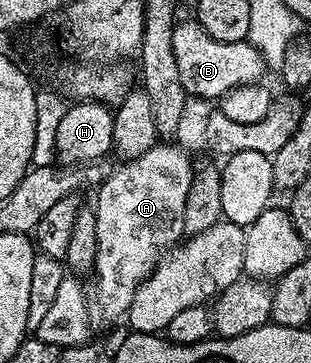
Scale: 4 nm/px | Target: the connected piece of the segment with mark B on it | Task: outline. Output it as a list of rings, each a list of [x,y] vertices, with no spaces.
[[[195,19],[177,20],[174,31],[174,59],[178,59],[178,76],[182,78],[182,87],[189,98],[225,97],[243,85],[254,85],[265,80],[264,65],[266,58],[247,40],[238,43],[222,43],[201,27]]]

